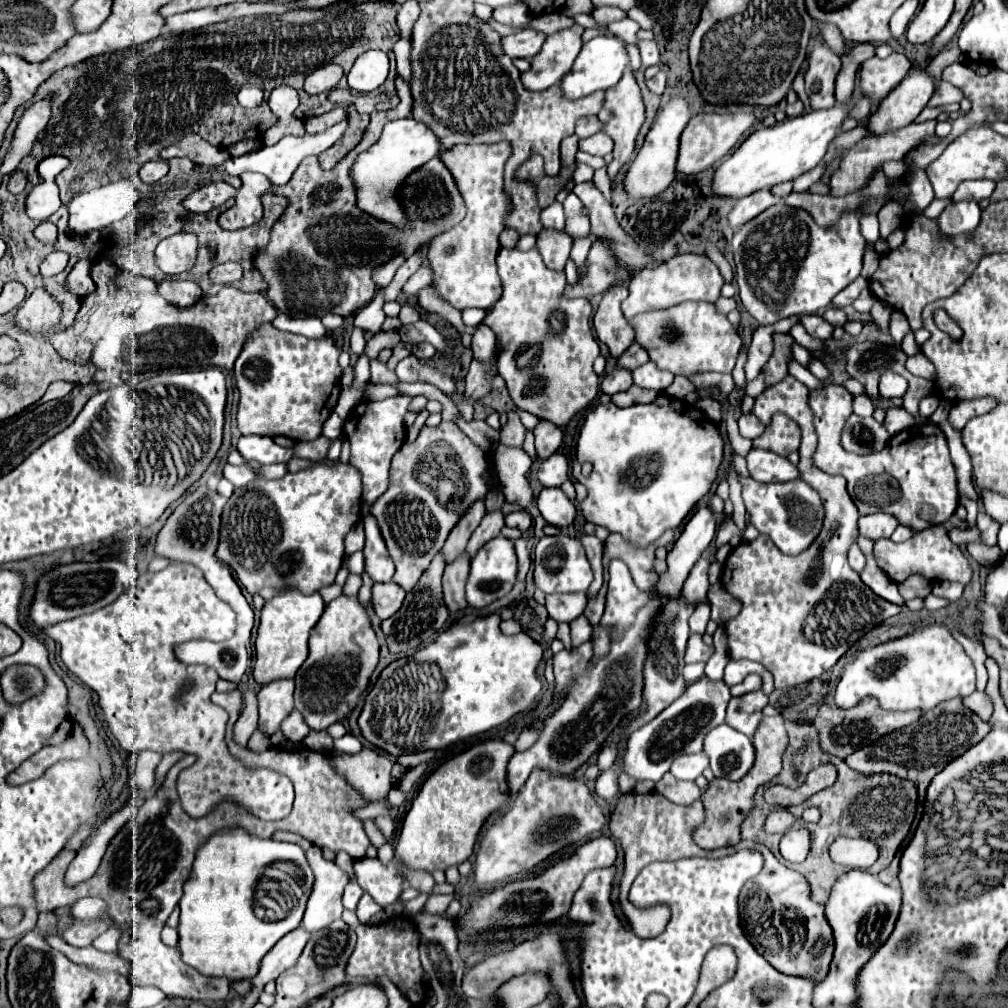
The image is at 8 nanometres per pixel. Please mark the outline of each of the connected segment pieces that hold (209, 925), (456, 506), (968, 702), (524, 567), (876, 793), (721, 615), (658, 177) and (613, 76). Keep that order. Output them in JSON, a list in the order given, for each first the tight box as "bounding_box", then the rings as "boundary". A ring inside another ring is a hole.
[{"bounding_box":[180,827,314,981],"boundary":[[[244,827],[220,829],[210,835],[206,843],[196,851],[192,873],[184,883],[184,895],[180,899],[180,943],[182,961],[192,965],[204,975],[224,975],[230,981],[250,979],[256,975],[262,957],[302,921],[306,899],[314,885],[314,873],[308,865],[306,851],[296,843],[284,843],[274,839],[262,839]],[[276,861],[290,861],[304,871],[304,895],[296,907],[290,909],[284,923],[262,921],[254,915],[252,895],[254,885],[262,877],[264,867]]]},{"bounding_box":[372,421,488,591],"boundary":[[[442,421],[438,427],[422,427],[414,443],[406,443],[392,459],[390,487],[372,505],[372,515],[380,525],[388,553],[396,565],[394,583],[410,591],[430,565],[432,557],[444,547],[444,541],[464,511],[488,493],[482,473],[488,459],[458,427]],[[458,441],[458,449],[450,445]]]},{"bounding_box":[964,691,994,721],"boundary":[[[974,691],[972,695],[964,697],[964,705],[968,709],[972,709],[984,721],[988,721],[990,715],[994,713],[994,703],[992,703],[992,699],[984,691]]]},{"bounding_box":[514,537,530,579],"boundary":[[[520,537],[514,541],[516,545],[516,553],[518,553],[518,577],[524,579],[526,573],[528,573],[528,567],[530,567],[530,551],[526,547],[526,539]]]},{"bounding_box":[742,721,918,903],"boundary":[[[786,721],[786,731],[790,735],[790,747],[784,755],[784,763],[782,763],[782,773],[772,781],[772,783],[790,783],[788,779],[792,779],[790,775],[804,775],[824,763],[834,763],[836,769],[838,769],[838,779],[832,787],[826,787],[822,791],[818,791],[816,795],[812,795],[810,799],[806,799],[804,803],[800,805],[794,805],[794,807],[772,807],[768,803],[764,803],[764,797],[760,797],[760,789],[756,793],[756,807],[752,809],[752,813],[744,819],[742,823],[742,839],[750,839],[750,841],[756,841],[756,843],[762,843],[766,845],[774,855],[778,855],[778,841],[780,841],[780,835],[778,833],[766,833],[764,829],[764,821],[766,817],[772,813],[772,811],[788,811],[796,817],[794,825],[792,827],[806,827],[810,831],[810,837],[812,837],[812,849],[806,857],[804,863],[796,865],[796,863],[788,863],[788,861],[782,861],[782,865],[794,869],[794,871],[800,871],[808,883],[812,885],[812,899],[818,901],[818,903],[826,903],[828,901],[828,893],[832,889],[832,885],[836,883],[836,879],[844,873],[844,867],[832,863],[830,855],[828,855],[828,847],[830,843],[838,837],[838,835],[846,835],[846,837],[864,837],[864,839],[870,839],[874,841],[878,847],[880,847],[880,857],[878,861],[868,869],[872,875],[880,873],[882,869],[886,869],[900,843],[906,839],[906,835],[910,833],[910,827],[912,827],[912,821],[916,817],[916,807],[918,807],[918,787],[916,783],[908,781],[908,779],[900,779],[900,777],[894,777],[894,775],[864,775],[864,773],[856,773],[854,769],[850,769],[846,765],[844,759],[838,759],[838,757],[832,757],[830,753],[824,753],[820,749],[820,741],[818,741],[818,731],[814,725],[810,723],[796,723],[796,721]],[[806,735],[812,735],[812,745],[808,749],[802,747],[804,743],[804,737]],[[802,751],[802,767],[800,771],[796,773],[794,771],[794,765],[792,765],[792,757]],[[810,805],[818,805],[822,809],[822,817],[818,823],[806,823],[800,813],[810,807]]]},{"bounding_box":[708,585,740,623],"boundary":[[[710,585],[708,601],[712,605],[712,619],[716,623],[724,623],[740,611],[740,603],[734,597],[730,597],[722,585]]]},{"bounding_box":[624,95,692,201],"boundary":[[[674,95],[668,105],[658,111],[656,115],[656,121],[652,125],[652,129],[648,131],[646,135],[646,141],[642,145],[642,149],[638,151],[636,159],[630,163],[630,169],[628,169],[628,175],[624,179],[626,183],[626,191],[628,195],[638,201],[638,199],[644,199],[644,197],[654,197],[658,193],[662,193],[674,179],[676,175],[676,161],[678,161],[678,147],[680,147],[680,135],[686,127],[686,123],[690,121],[692,113],[690,113],[690,105],[688,101],[682,97],[682,95]]]},{"bounding_box":[562,35,630,99],"boundary":[[[600,35],[600,37],[594,37],[590,39],[588,43],[582,45],[582,51],[572,67],[572,71],[568,73],[568,77],[562,79],[562,89],[568,97],[572,99],[578,99],[578,97],[584,97],[588,93],[594,93],[598,89],[608,89],[608,87],[614,87],[624,69],[628,67],[630,63],[630,57],[628,57],[628,51],[626,51],[626,43],[620,41],[618,37],[614,35]]]}]

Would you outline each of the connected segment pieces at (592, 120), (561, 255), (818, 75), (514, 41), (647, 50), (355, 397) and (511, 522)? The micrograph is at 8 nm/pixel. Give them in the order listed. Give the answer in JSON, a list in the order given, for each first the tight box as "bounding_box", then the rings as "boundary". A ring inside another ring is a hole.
[{"bounding_box":[576,117,602,139],"boundary":[[[588,117],[588,119],[580,119],[578,123],[576,123],[576,135],[578,135],[578,139],[586,139],[586,137],[590,137],[596,131],[602,130],[602,123],[596,119],[596,117]]]},{"bounding_box":[538,229,574,271],"boundary":[[[542,229],[538,233],[538,251],[542,253],[544,263],[550,269],[556,271],[564,271],[564,265],[570,257],[570,249],[572,249],[572,241],[574,237],[570,233],[556,231],[556,229]]]},{"bounding_box":[806,39,840,109],"boundary":[[[822,39],[812,47],[810,61],[806,65],[806,95],[812,109],[828,109],[836,103],[834,99],[834,79],[840,71],[840,57],[830,51]]]},{"bounding_box":[502,29,546,59],"boundary":[[[524,29],[518,31],[516,35],[508,35],[502,37],[502,45],[506,55],[510,55],[512,59],[532,59],[536,57],[536,53],[540,53],[544,41],[546,41],[546,33],[536,31],[536,29]]]},{"bounding_box":[640,41,660,67],"boundary":[[[640,41],[640,55],[642,55],[642,67],[652,67],[652,65],[658,65],[660,61],[660,51],[658,51],[658,45],[656,41]]]},{"bounding_box":[334,389,362,419],"boundary":[[[344,389],[344,391],[340,393],[340,399],[338,399],[338,405],[334,407],[334,411],[336,411],[342,419],[346,419],[348,413],[350,413],[350,409],[352,409],[358,401],[362,401],[362,391]]]},{"bounding_box":[506,511,532,531],"boundary":[[[514,511],[506,517],[506,525],[508,527],[516,527],[520,531],[528,531],[532,525],[532,517],[528,511]]]}]

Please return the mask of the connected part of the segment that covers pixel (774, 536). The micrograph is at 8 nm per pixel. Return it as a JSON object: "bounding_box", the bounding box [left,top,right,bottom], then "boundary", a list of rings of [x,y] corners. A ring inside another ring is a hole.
{"bounding_box":[738,473,824,555],"boundary":[[[740,473],[738,479],[742,483],[742,499],[748,511],[748,523],[754,525],[762,535],[768,535],[782,553],[786,555],[802,553],[802,549],[806,549],[820,533],[824,519],[822,501],[818,493],[802,479],[794,479],[788,483],[758,483],[752,477],[742,477]]]}

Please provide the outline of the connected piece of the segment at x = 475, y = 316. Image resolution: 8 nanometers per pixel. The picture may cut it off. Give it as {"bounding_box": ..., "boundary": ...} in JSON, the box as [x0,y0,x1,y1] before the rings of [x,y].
{"bounding_box":[462,309,486,325],"boundary":[[[464,309],[462,311],[462,321],[466,325],[478,325],[484,317],[486,317],[486,311],[484,309]]]}

